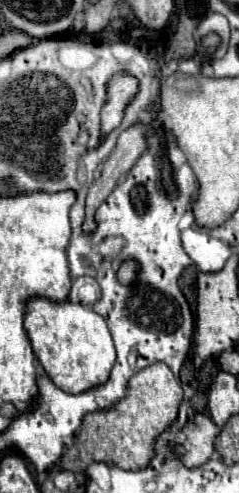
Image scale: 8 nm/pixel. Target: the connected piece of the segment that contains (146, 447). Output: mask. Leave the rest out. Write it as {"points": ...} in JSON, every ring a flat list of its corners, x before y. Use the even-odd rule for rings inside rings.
{"points":[[157,362,157,364,151,364,149,368,143,368,131,378,127,396,113,410,93,412,85,416,83,428,75,436,73,448,69,448,63,454,61,468,73,470,75,474,85,472,85,468,93,462,113,464,123,470,147,468,149,460,155,456,153,444,157,436,165,432,177,420,181,400,183,400,183,390,167,364],[119,422,121,422,121,436,117,434]]}

